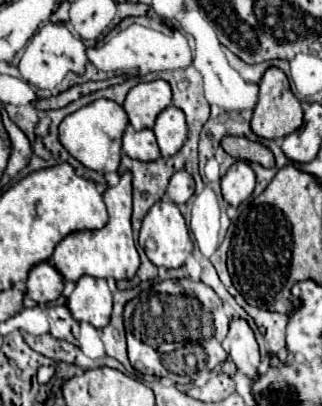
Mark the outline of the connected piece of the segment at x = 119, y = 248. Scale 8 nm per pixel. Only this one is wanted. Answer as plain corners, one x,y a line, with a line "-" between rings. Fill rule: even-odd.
126,171
120,175
120,183
104,191
104,203
108,207
108,223
96,231
72,231
68,233
54,249
52,261
66,281
78,281
82,275
92,277
112,277
112,279
130,279
140,265
138,251
132,237
132,173

